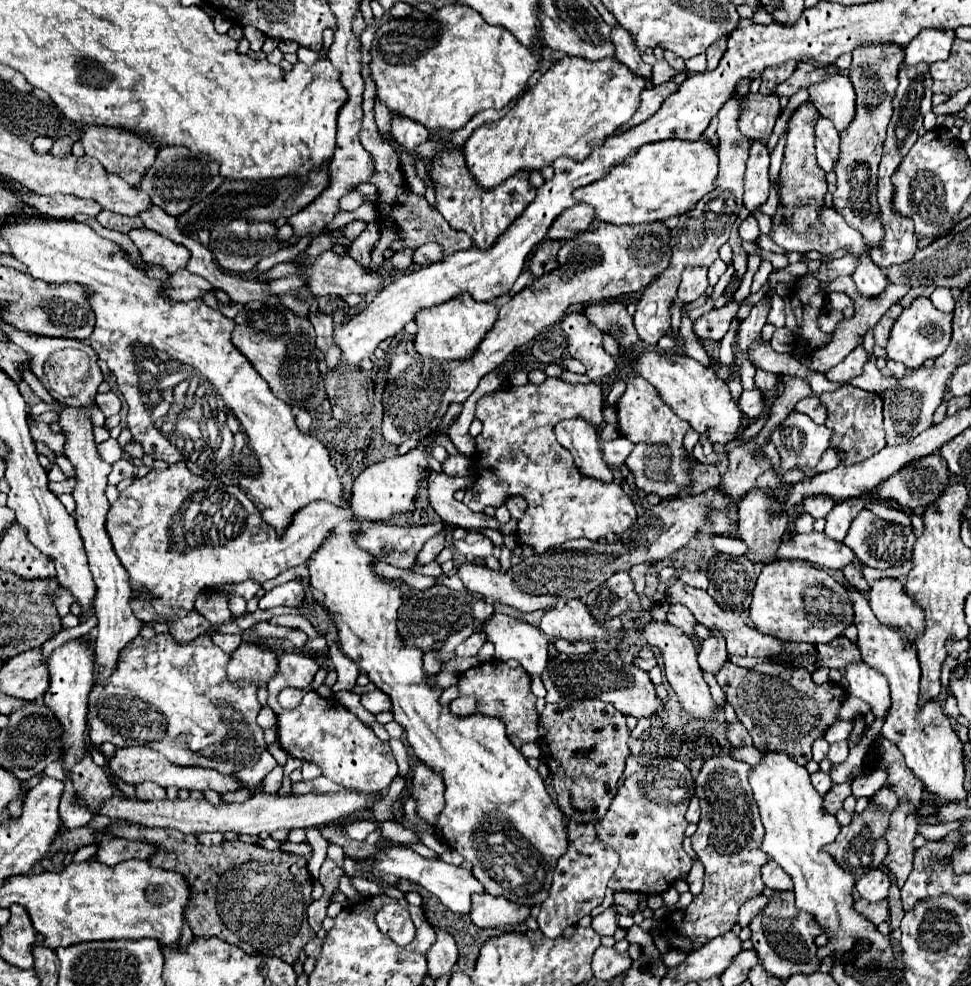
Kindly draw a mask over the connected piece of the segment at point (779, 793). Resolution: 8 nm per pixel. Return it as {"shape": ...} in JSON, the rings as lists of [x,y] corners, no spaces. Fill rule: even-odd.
{"shape":[[[765,748],[761,756],[763,758],[759,760],[759,764],[751,768],[749,778],[753,798],[759,806],[761,822],[765,826],[765,838],[761,848],[791,876],[795,884],[795,902],[799,910],[805,910],[817,918],[819,926],[829,936],[827,946],[837,954],[849,952],[861,938],[869,940],[871,950],[859,954],[855,962],[859,968],[865,968],[867,962],[872,961],[878,961],[881,965],[890,961],[895,964],[889,936],[883,936],[871,922],[867,922],[861,914],[853,910],[851,890],[855,886],[855,876],[837,866],[837,862],[821,850],[825,844],[837,838],[841,826],[835,816],[823,814],[823,798],[811,786],[807,768],[793,762],[793,758],[783,750]]]}

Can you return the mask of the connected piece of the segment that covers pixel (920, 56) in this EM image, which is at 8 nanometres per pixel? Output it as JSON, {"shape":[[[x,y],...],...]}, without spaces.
{"shape":[[[921,30],[915,40],[905,48],[905,64],[913,66],[919,62],[939,62],[949,58],[951,46],[955,40],[953,30]]]}

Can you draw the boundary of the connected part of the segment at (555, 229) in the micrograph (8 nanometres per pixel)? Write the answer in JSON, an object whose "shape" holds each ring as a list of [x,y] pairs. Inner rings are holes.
{"shape":[[[577,204],[557,218],[547,236],[551,240],[571,240],[579,232],[589,230],[593,222],[595,222],[595,210],[591,210],[591,206],[587,204]]]}

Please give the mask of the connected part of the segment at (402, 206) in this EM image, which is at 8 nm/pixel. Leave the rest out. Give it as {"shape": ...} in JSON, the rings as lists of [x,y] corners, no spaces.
{"shape":[[[361,52],[361,76],[365,80],[365,92],[363,92],[363,120],[361,120],[361,132],[359,132],[359,140],[363,144],[363,148],[371,154],[373,164],[375,164],[375,174],[371,176],[371,184],[375,184],[377,194],[379,194],[379,206],[377,206],[377,214],[381,216],[381,220],[391,220],[397,228],[397,236],[395,240],[389,244],[391,252],[401,252],[403,248],[419,248],[427,242],[437,242],[443,246],[443,254],[453,254],[457,250],[467,250],[473,246],[473,240],[469,238],[467,232],[455,230],[451,228],[445,218],[425,200],[425,196],[411,192],[411,188],[405,182],[405,174],[401,170],[399,164],[399,156],[395,154],[393,146],[381,140],[381,134],[377,130],[377,124],[373,120],[373,98],[375,98],[375,84],[371,82],[369,76],[369,62],[371,62],[371,52]]]}

